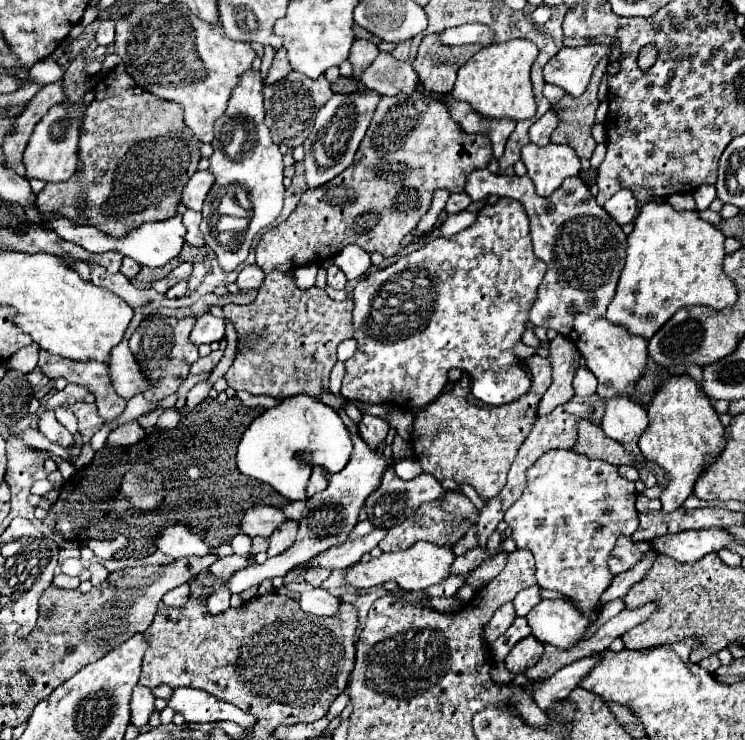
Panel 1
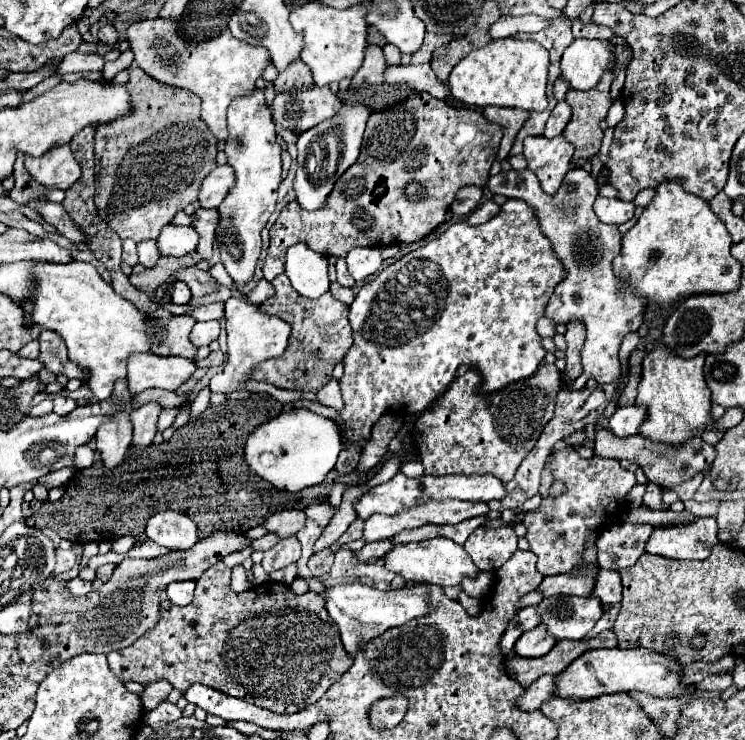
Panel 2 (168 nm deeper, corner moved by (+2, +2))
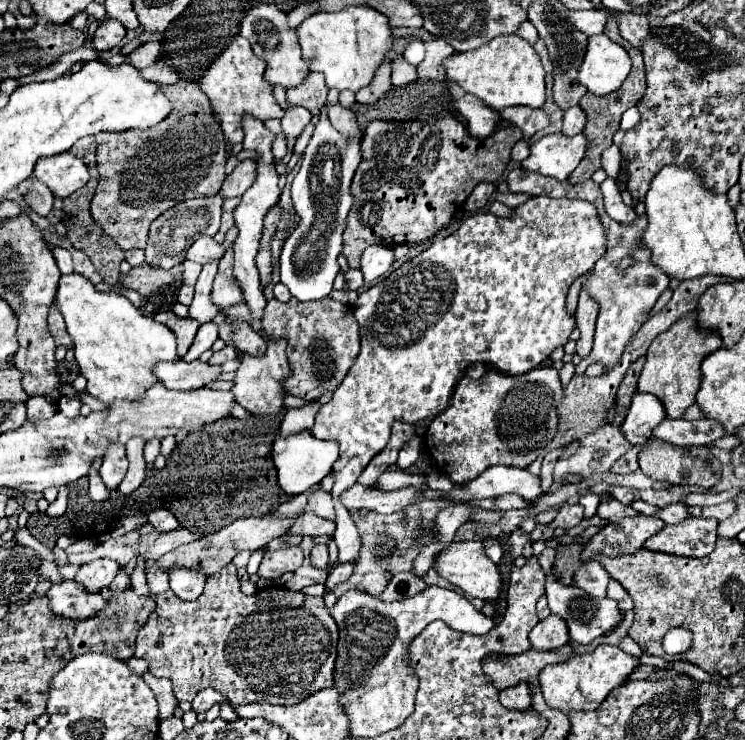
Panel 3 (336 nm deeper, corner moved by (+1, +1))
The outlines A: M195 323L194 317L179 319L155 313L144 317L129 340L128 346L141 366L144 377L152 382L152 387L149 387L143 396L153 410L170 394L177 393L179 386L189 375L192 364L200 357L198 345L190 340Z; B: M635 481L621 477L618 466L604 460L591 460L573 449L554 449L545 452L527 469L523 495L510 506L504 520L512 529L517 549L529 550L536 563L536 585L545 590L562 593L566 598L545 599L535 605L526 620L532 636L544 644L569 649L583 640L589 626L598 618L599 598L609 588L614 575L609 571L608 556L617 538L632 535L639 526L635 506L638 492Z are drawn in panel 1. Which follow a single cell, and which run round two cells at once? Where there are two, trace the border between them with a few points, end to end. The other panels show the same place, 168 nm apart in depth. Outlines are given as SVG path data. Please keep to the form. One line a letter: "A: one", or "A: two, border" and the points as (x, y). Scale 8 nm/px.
A: one
B: two, border (566, 598), (579, 609), (592, 621)

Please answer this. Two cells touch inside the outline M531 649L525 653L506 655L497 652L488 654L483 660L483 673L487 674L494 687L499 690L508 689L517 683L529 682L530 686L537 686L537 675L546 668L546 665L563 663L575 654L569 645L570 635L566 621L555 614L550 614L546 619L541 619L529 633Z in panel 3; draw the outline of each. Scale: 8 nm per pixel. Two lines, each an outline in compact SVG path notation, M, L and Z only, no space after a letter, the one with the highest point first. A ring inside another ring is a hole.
M555 614L541 619L529 633L531 648L538 651L551 651L557 647L569 644L570 635L566 621Z
M566 644L551 651L528 649L525 653L506 655L497 652L488 654L483 660L483 673L487 674L494 687L508 689L517 683L529 682L537 686L537 675L546 665L563 663L575 654L573 647Z

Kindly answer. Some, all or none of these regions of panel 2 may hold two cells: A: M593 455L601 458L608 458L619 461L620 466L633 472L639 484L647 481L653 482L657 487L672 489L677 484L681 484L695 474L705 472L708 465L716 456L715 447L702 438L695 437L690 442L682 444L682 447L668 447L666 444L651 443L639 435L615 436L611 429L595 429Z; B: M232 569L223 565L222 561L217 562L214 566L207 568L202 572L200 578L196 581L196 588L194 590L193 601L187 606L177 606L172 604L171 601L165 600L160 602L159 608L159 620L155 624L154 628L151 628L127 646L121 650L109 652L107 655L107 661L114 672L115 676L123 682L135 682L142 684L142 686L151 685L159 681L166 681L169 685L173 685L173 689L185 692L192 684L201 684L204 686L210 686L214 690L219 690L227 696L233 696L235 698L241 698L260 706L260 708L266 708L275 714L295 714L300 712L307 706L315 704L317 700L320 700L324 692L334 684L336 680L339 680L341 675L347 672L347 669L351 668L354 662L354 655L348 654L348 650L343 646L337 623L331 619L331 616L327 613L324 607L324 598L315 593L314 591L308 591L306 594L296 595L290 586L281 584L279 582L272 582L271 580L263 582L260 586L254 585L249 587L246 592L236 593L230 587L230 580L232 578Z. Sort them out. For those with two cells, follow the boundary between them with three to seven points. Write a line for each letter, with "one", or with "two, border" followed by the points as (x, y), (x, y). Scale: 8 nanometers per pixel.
A: two, border (619, 461), (625, 458), (636, 463), (647, 480)
B: one

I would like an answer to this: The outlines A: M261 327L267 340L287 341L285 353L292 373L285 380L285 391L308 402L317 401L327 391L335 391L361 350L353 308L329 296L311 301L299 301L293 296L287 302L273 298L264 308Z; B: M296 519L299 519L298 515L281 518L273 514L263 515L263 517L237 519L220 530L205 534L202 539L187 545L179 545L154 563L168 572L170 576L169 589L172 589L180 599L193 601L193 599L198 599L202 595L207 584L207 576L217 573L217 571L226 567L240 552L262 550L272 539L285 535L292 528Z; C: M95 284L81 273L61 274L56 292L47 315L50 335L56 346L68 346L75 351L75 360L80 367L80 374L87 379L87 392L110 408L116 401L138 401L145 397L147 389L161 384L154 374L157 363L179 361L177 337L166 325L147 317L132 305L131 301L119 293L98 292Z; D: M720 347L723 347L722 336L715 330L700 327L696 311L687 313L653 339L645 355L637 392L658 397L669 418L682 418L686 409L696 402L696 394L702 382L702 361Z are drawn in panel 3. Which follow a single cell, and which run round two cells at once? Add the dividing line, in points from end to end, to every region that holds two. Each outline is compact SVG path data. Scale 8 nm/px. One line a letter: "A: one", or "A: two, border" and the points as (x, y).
A: one
B: two, border (166, 571), (173, 565), (182, 565), (201, 569), (207, 575)
C: two, border (55, 301), (64, 324), (73, 347)
D: one

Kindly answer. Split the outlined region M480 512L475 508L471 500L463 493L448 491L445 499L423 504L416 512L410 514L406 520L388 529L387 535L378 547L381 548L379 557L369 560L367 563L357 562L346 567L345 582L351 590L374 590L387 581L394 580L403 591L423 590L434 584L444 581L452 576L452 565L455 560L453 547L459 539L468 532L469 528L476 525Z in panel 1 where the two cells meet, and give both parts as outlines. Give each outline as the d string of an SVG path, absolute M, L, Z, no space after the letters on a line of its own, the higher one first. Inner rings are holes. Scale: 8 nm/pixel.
M448 491L445 499L423 504L406 520L388 529L387 535L379 542L378 547L381 548L381 552L398 552L407 550L420 541L431 542L436 546L452 547L473 524L476 525L479 514L480 512L465 494Z
M420 541L413 546L398 552L382 552L379 557L367 563L357 562L346 567L345 582L351 590L374 590L387 581L394 580L403 591L423 590L452 576L452 565L455 560L453 547L436 546L431 542Z

